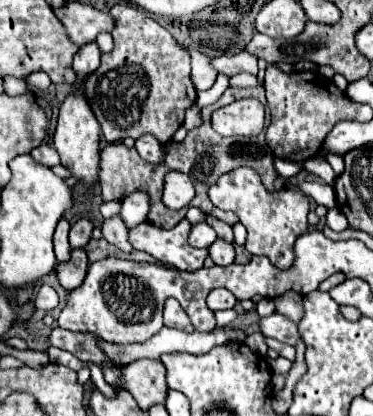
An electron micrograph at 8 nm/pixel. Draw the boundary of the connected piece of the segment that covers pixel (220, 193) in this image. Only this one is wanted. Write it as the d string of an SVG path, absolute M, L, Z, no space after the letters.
M237 168L227 174L223 174L211 188L209 188L211 202L221 210L231 210L239 216L241 224L247 228L247 240L245 248L251 254L267 256L271 264L279 270L289 270L295 262L293 244L295 240L307 232L309 222L309 198L301 190L285 188L279 192L265 190L259 174L253 168Z

